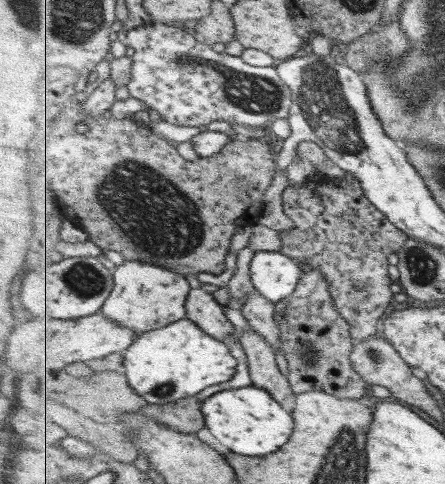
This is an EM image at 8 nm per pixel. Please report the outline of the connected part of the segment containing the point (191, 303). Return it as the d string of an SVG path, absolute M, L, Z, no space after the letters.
M200 287L192 289L187 298L187 316L201 328L213 336L213 338L227 339L229 334L235 334L235 326L229 322L229 318L223 312L223 305L215 300L215 296Z

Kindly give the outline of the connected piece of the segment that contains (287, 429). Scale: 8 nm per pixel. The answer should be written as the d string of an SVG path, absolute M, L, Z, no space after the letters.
M255 385L223 390L203 404L203 414L211 434L229 450L247 456L265 456L279 450L293 434L293 416L283 410L268 390Z

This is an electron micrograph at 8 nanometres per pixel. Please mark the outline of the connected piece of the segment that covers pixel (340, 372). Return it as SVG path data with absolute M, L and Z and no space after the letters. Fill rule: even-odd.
M314 268L306 269L299 281L295 292L287 298L284 298L276 307L277 313L275 320L279 326L283 344L283 355L288 363L288 379L293 388L295 396L311 393L313 391L331 394L342 400L357 400L363 398L367 394L367 381L353 368L351 362L351 353L355 347L355 338L352 336L351 326L338 312L336 302L329 290L329 282L321 270ZM293 308L307 308L309 312L305 314L297 314L291 312Z

